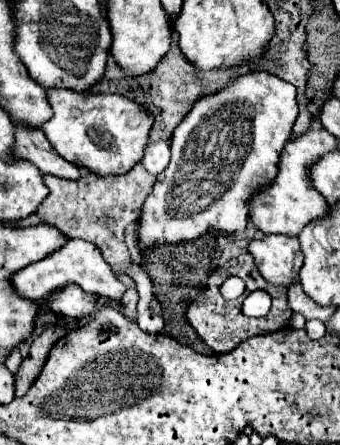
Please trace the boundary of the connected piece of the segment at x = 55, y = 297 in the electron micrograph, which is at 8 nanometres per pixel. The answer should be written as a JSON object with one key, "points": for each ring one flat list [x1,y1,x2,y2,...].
{"points":[[66,285,64,289,52,293,46,299,46,305,56,315,84,319,94,311,94,295,82,291,78,285]]}

